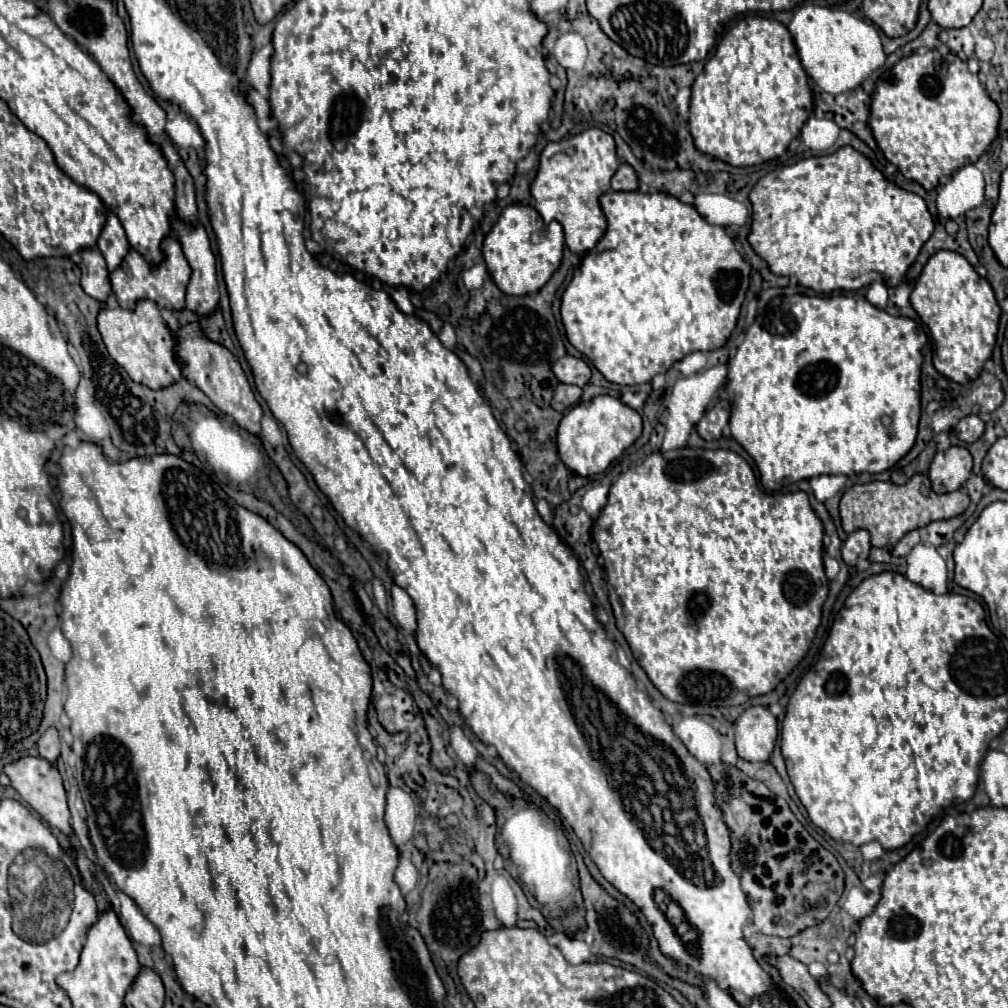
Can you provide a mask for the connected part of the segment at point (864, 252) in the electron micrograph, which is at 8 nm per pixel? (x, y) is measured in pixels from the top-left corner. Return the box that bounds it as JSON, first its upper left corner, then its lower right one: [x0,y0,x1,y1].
[748,146,934,294]

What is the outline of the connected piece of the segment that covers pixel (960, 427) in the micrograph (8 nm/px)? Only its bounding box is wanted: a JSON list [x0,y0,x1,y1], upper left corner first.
[952,416,984,444]

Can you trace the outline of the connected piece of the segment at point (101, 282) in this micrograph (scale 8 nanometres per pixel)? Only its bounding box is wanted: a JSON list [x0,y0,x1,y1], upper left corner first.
[80,248,110,302]

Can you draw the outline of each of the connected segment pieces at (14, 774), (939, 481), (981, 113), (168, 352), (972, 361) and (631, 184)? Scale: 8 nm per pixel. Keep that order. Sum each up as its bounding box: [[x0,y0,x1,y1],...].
[[4,756,70,832],[930,446,972,494],[868,50,1000,190],[98,300,180,388],[910,250,1000,384],[612,164,638,190]]

